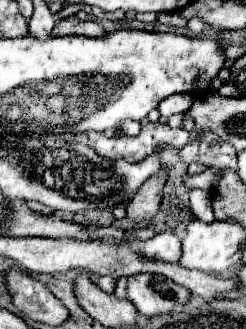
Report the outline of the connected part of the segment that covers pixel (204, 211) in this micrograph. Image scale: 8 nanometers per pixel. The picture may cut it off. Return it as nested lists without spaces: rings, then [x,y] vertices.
[[[193,189],[191,191],[191,197],[189,197],[189,203],[191,203],[191,211],[197,219],[205,221],[205,223],[211,223],[211,221],[217,221],[215,215],[213,215],[213,207],[211,207],[211,199],[205,191],[201,189]]]

